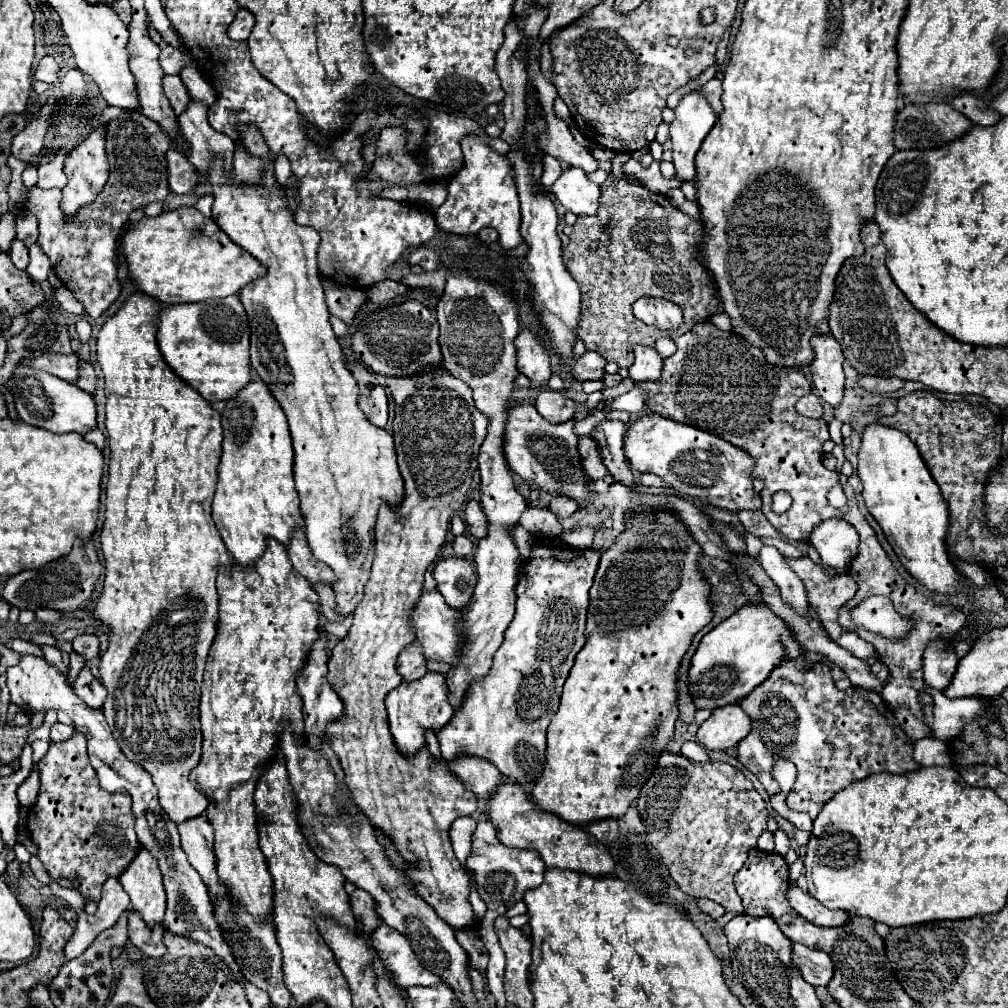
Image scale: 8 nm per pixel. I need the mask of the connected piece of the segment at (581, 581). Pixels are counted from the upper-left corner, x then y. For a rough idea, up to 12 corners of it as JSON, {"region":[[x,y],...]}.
{"region":[[538,538],[486,678],[436,734],[532,786],[600,554]]}

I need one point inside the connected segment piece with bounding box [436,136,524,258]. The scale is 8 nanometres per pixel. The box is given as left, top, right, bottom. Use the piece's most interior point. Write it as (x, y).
(483, 195)

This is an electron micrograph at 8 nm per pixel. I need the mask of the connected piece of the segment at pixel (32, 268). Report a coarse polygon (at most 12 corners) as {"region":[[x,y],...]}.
{"region":[[34,244],[30,248],[28,276],[36,282],[48,280],[52,270],[46,254]]}

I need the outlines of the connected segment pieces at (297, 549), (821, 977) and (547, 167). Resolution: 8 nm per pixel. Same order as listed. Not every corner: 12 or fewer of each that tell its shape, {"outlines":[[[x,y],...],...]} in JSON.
{"outlines":[[[298,528],[288,558],[312,584],[336,582],[332,568],[316,560]],[[792,944],[792,966],[812,986],[826,986],[834,964],[826,952]],[[554,156],[544,158],[542,186],[548,190],[562,174]]]}

